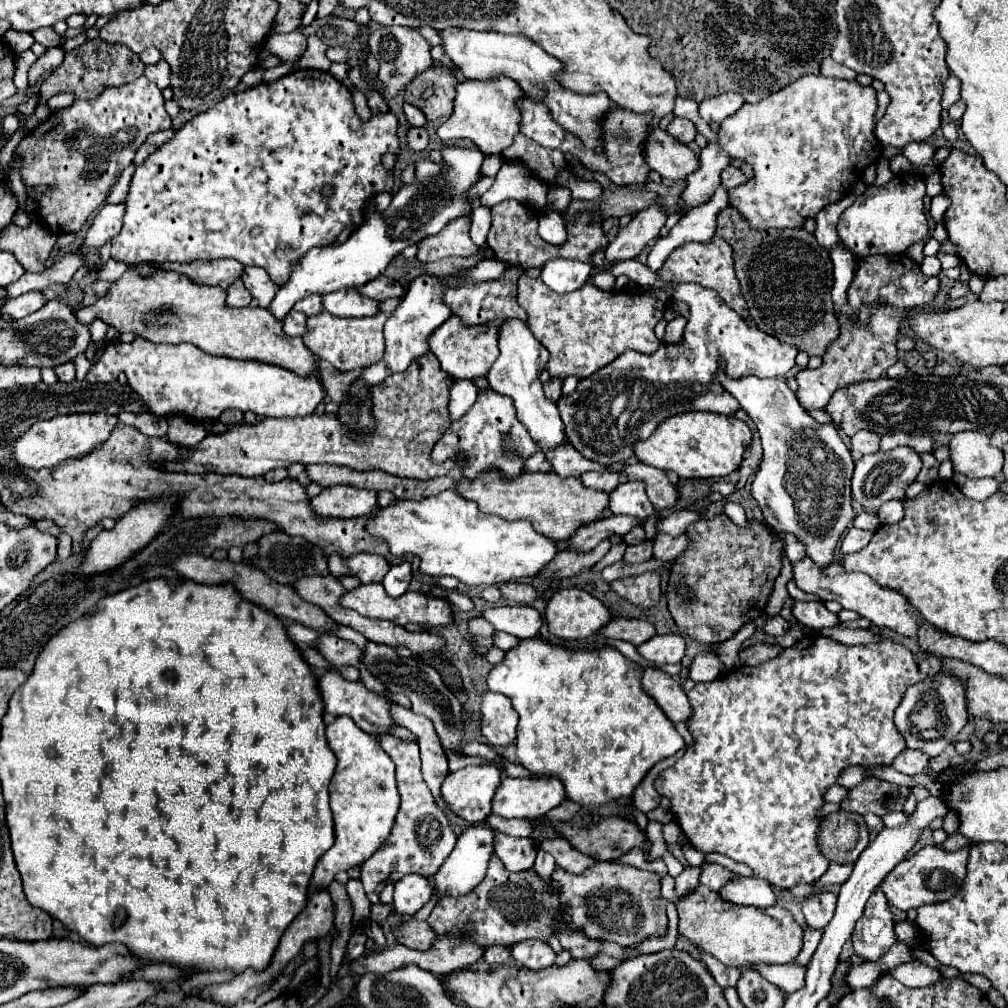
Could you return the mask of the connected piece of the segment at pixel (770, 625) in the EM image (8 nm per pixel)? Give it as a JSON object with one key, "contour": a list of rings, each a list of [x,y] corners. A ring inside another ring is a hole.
{"contour":[[[781,615],[769,617],[769,619],[765,621],[765,627],[763,627],[763,631],[769,633],[769,635],[785,635],[787,629],[789,629],[789,623],[787,623]]]}

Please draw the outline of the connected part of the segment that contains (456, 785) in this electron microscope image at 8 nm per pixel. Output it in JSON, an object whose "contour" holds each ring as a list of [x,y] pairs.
{"contour":[[[471,765],[451,773],[441,785],[441,795],[459,817],[477,823],[491,813],[491,797],[499,785],[499,767]]]}

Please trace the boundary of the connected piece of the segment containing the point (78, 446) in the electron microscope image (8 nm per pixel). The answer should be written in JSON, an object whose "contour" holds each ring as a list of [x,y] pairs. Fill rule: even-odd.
{"contour":[[[79,413],[73,417],[53,417],[49,421],[39,421],[11,443],[11,457],[19,467],[25,469],[55,467],[61,461],[77,459],[91,453],[93,447],[107,441],[117,423],[119,423],[117,415],[105,415],[105,413]]]}

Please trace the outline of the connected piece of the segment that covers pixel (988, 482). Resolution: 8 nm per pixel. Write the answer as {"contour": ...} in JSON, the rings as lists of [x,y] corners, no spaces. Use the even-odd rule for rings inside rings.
{"contour":[[[955,477],[955,483],[963,491],[965,497],[975,501],[985,501],[993,493],[999,491],[999,479],[967,479],[967,477]]]}

